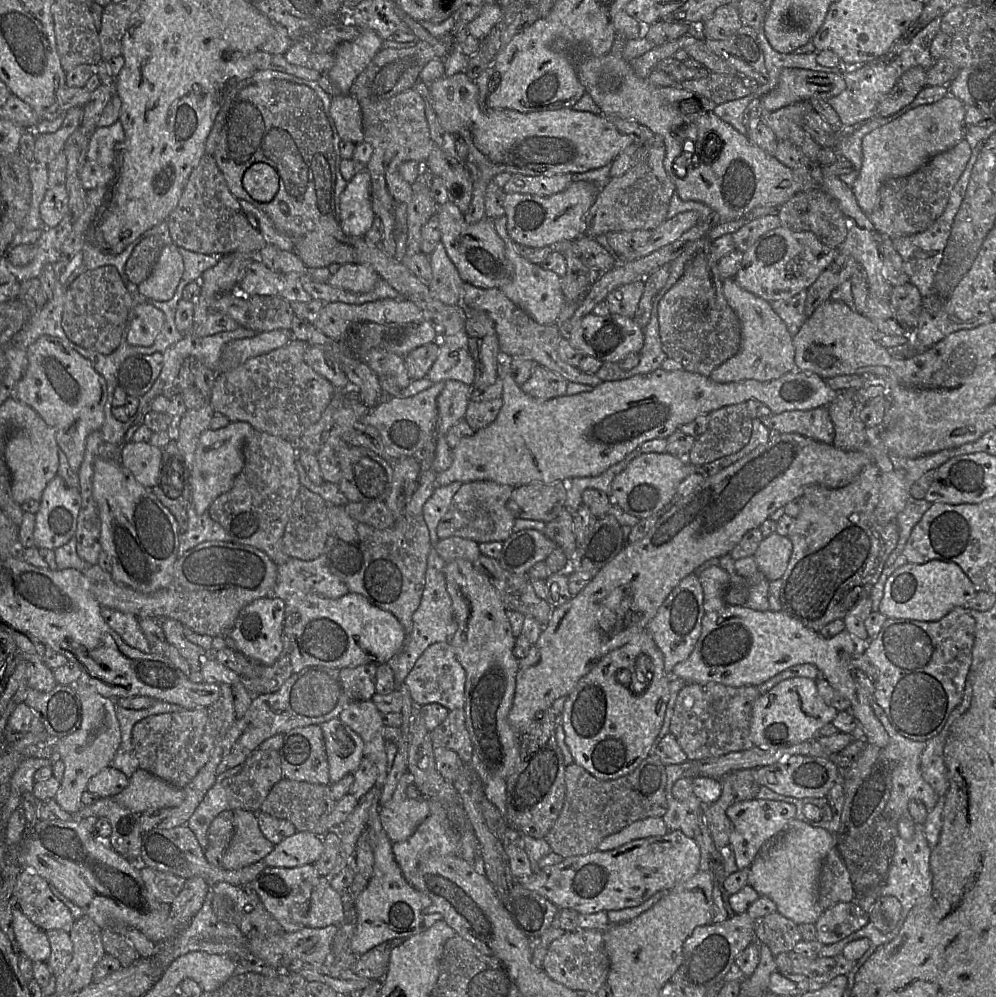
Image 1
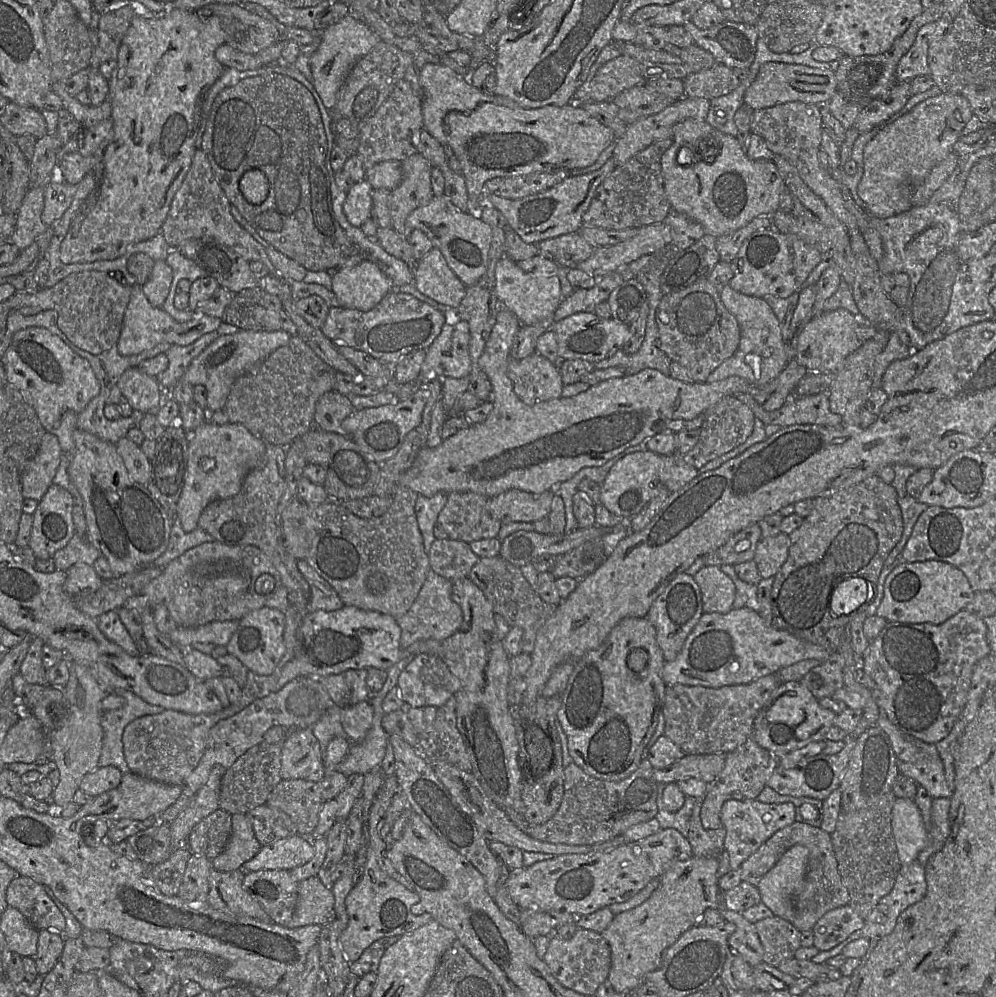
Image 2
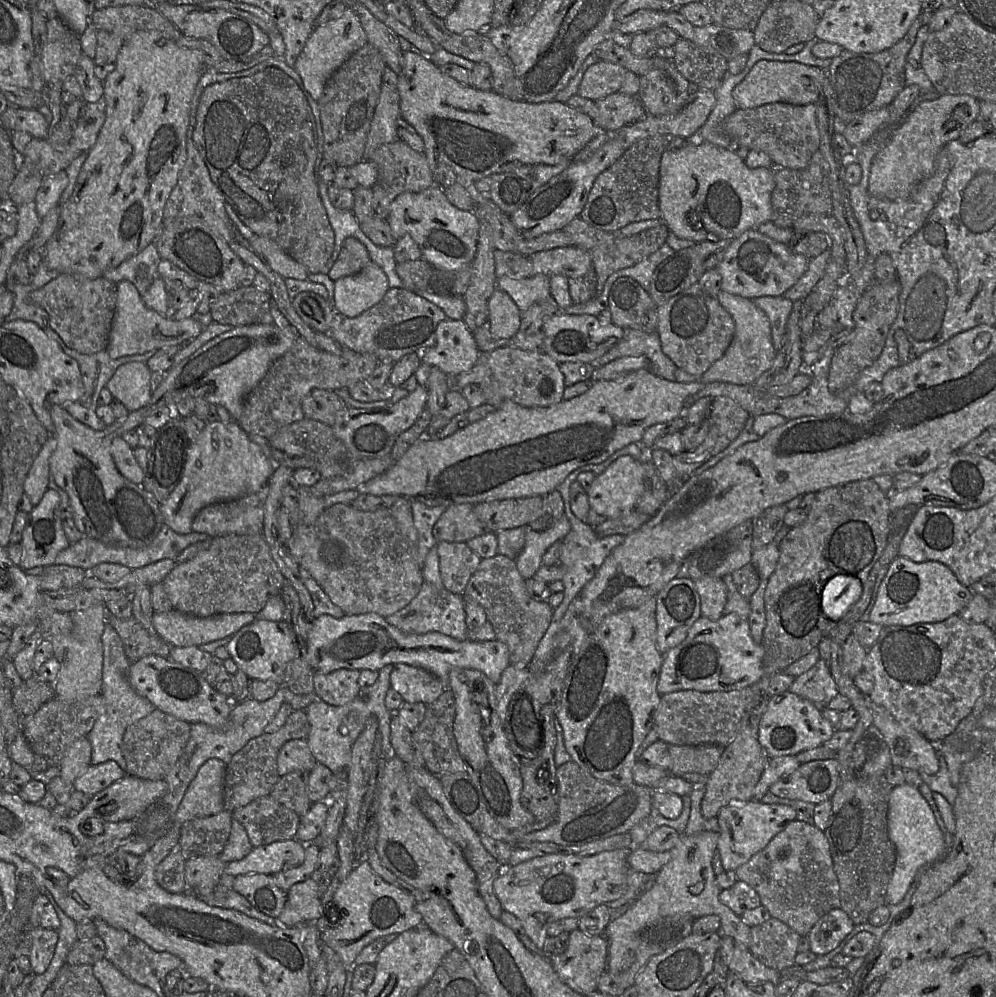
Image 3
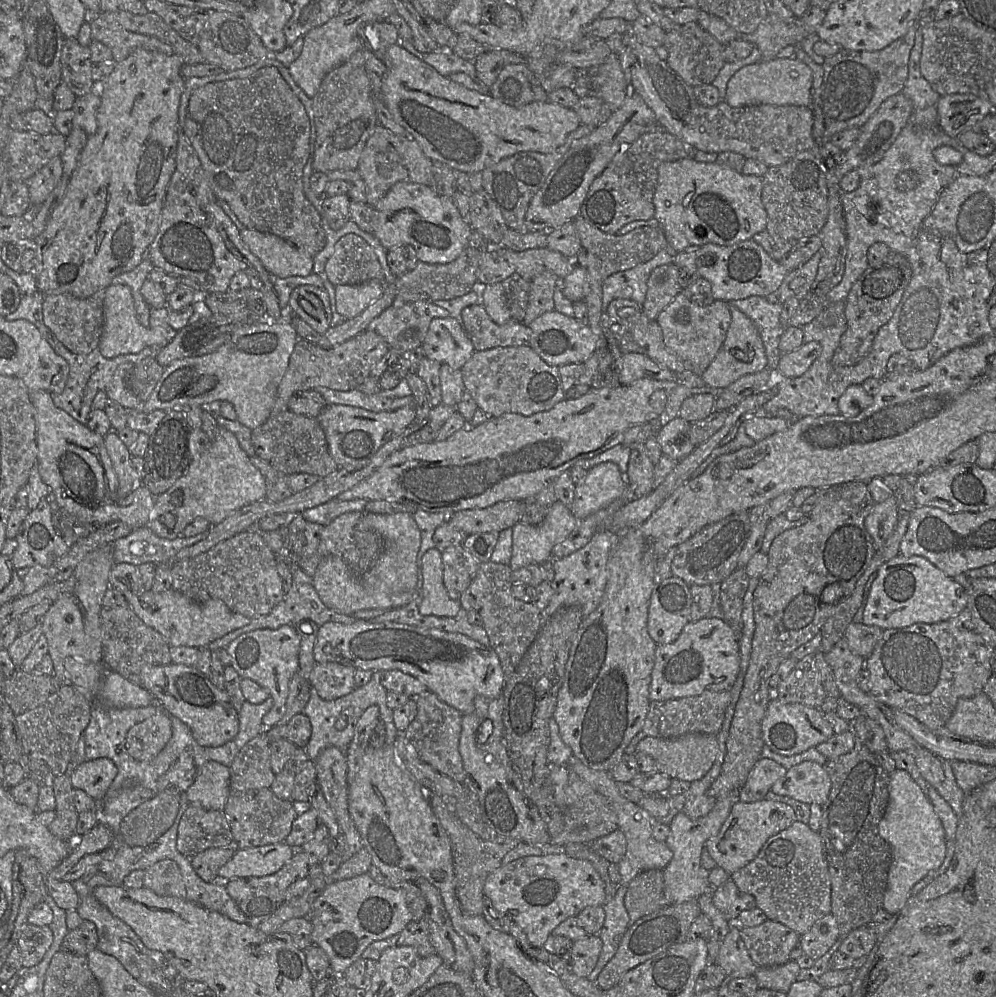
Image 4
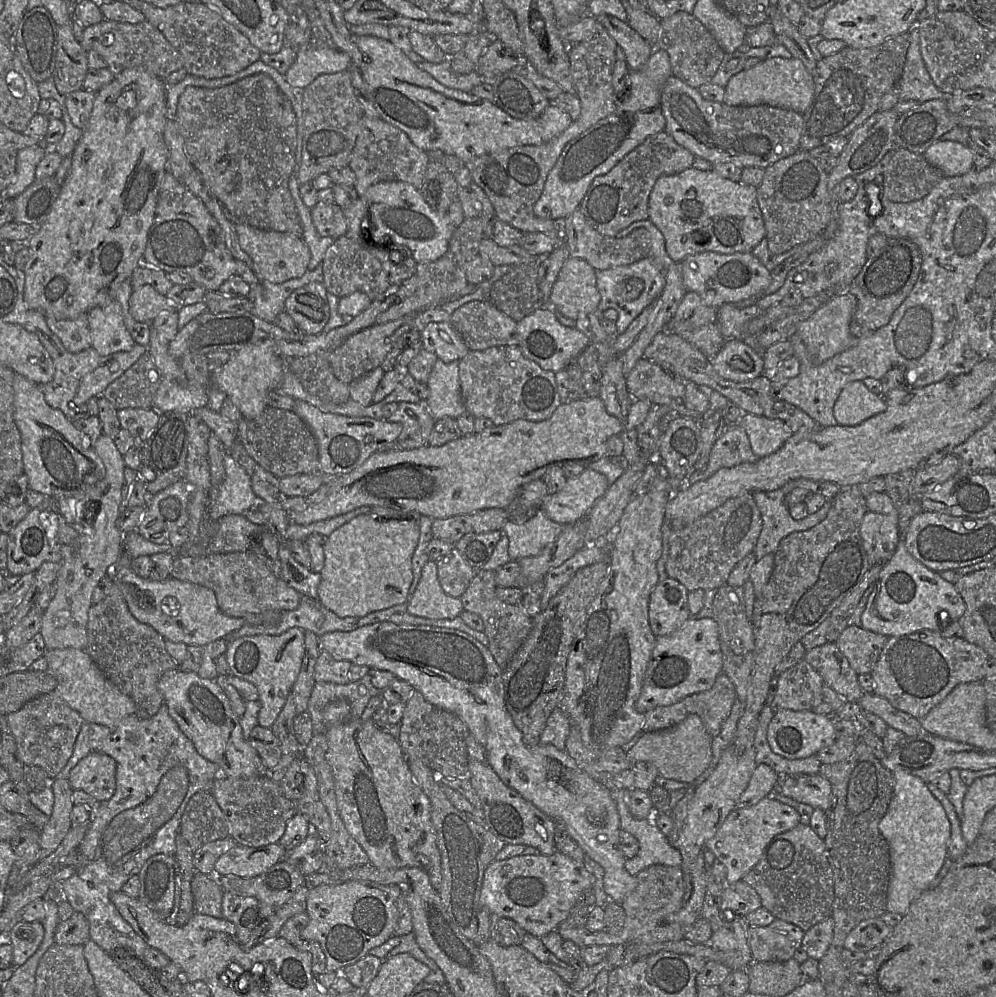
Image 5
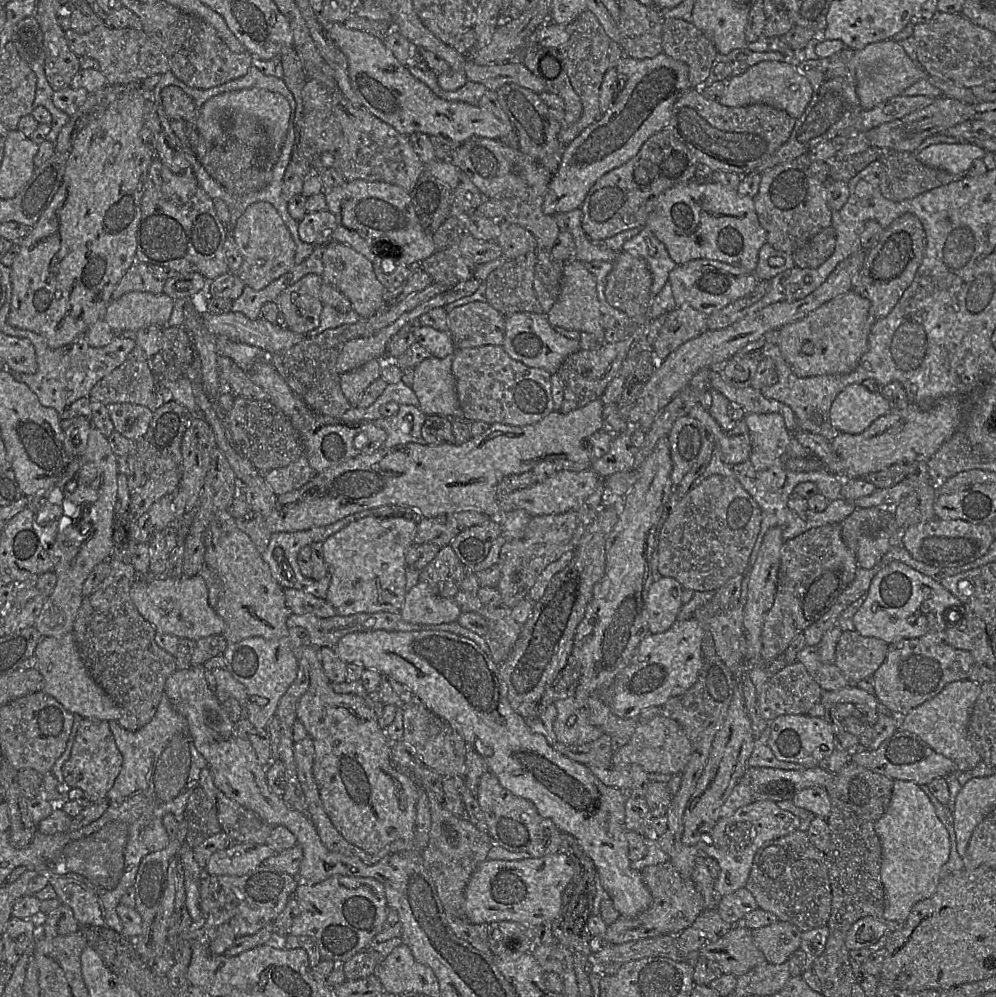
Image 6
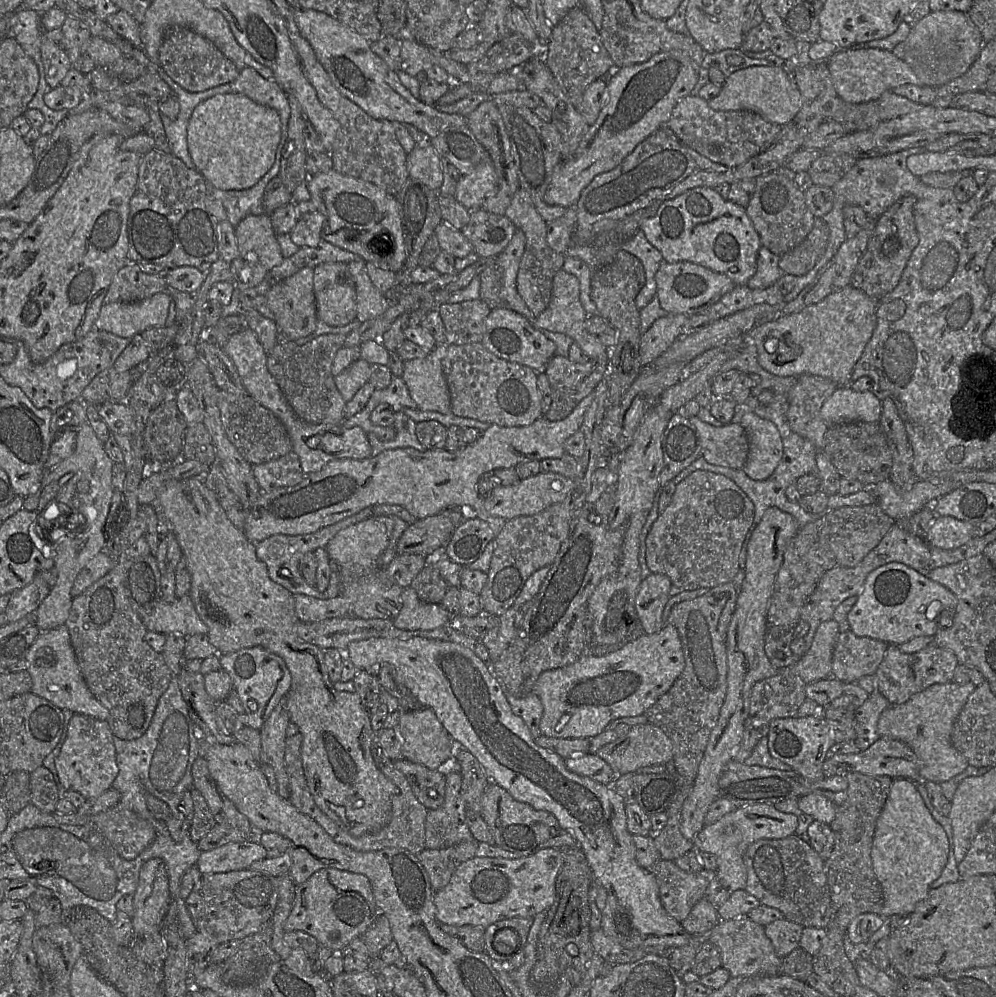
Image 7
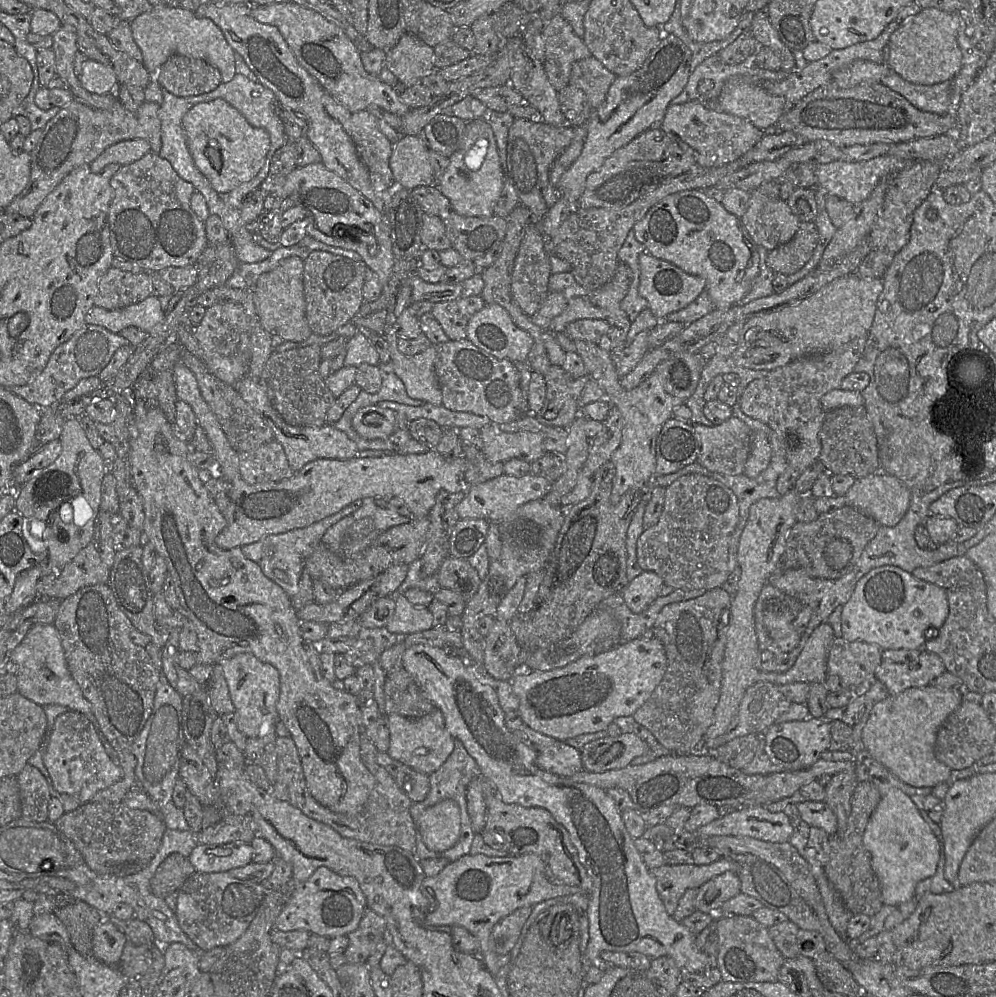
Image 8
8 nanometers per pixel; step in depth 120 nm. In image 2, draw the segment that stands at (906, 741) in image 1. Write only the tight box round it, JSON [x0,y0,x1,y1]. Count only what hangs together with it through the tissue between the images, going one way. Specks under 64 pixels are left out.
[897,739,952,799]

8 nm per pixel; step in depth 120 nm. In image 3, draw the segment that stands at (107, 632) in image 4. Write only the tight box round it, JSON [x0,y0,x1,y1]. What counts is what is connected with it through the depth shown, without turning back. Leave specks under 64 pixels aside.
[106,615,172,663]

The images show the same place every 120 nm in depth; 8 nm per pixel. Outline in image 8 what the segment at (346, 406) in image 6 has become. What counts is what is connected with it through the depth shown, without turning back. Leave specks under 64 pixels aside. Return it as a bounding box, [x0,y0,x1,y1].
[259,345,336,427]

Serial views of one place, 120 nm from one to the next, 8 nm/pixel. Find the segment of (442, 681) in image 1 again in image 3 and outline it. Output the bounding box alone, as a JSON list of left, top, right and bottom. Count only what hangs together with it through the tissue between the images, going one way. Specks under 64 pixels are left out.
[390,663,447,703]

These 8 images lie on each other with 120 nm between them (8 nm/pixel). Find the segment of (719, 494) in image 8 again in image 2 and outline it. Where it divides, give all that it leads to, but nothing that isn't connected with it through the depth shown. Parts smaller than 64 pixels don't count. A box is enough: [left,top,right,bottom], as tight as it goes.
[701,523,762,565]

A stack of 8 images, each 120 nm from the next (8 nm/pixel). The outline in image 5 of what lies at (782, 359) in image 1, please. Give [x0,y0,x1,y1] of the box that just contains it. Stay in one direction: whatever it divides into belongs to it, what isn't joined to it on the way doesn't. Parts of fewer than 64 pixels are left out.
[712,339,763,382]

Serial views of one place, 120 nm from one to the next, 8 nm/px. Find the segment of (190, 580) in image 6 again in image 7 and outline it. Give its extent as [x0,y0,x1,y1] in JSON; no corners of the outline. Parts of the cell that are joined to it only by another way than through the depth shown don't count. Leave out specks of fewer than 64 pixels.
[142,594,208,636]

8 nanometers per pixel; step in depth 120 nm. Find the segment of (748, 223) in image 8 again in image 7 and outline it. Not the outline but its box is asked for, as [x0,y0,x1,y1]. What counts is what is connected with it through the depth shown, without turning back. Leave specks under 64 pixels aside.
[746,166,816,256]

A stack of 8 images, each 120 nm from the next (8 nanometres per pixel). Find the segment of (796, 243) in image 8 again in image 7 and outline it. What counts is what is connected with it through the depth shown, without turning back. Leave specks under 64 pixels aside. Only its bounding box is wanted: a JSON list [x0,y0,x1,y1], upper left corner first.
[778,218,829,276]

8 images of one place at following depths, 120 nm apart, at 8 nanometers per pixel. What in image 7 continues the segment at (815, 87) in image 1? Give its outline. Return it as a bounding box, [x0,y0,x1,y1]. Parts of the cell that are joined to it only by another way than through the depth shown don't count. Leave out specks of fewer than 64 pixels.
[707,65,801,126]

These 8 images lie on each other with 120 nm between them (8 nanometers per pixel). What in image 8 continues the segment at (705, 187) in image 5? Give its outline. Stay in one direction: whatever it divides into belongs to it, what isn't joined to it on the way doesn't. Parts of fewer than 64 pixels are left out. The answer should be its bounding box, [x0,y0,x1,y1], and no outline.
[632,190,759,310]

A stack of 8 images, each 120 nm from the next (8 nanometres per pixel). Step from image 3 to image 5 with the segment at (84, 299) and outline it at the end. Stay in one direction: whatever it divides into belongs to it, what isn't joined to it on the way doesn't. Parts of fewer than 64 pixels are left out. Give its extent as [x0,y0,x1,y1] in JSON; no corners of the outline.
[46,313,91,353]

